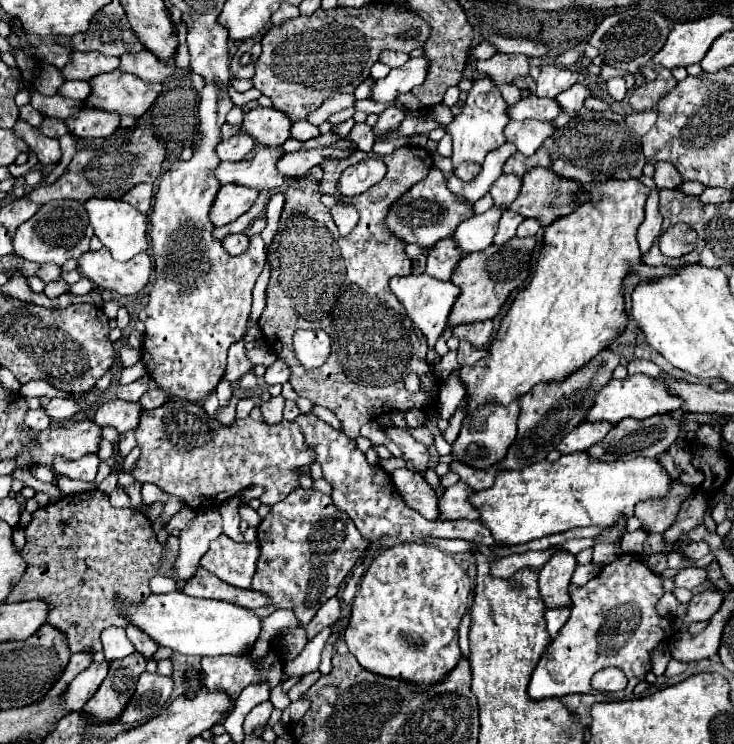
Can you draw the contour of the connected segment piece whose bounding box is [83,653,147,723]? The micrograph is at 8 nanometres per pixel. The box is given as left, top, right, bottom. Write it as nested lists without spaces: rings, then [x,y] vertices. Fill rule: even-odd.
[[[131,653],[125,659],[109,661],[109,673],[93,697],[85,703],[83,713],[91,715],[97,723],[107,723],[119,717],[121,709],[135,691],[139,675],[145,671],[145,657]]]

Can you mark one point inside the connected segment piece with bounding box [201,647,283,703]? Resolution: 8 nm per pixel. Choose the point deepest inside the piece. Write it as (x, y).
(232, 674)

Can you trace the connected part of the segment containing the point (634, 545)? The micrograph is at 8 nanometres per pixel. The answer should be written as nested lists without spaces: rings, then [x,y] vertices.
[[[639,529],[639,531],[635,531],[635,533],[625,533],[623,539],[621,539],[621,549],[623,549],[623,553],[643,555],[645,539],[647,539],[647,533],[645,533],[643,529]]]

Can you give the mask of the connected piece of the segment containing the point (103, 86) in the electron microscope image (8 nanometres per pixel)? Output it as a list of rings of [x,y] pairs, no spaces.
[[[119,69],[101,73],[89,79],[91,95],[83,101],[83,107],[101,109],[131,117],[141,117],[161,91],[159,83],[147,83]]]

